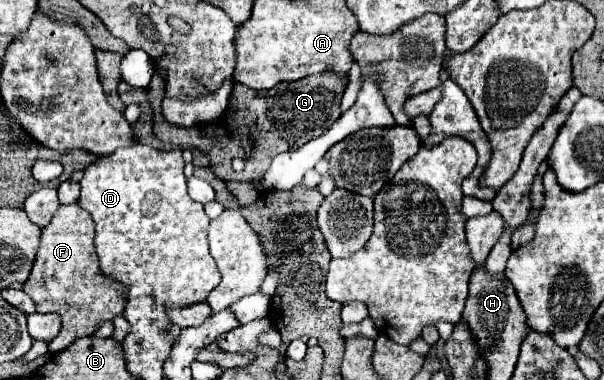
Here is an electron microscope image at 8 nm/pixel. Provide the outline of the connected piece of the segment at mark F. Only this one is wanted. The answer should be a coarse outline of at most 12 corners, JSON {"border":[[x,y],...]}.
{"border":[[61,205],[41,230],[23,291],[59,313],[51,353],[125,309],[101,273],[95,223]]}

